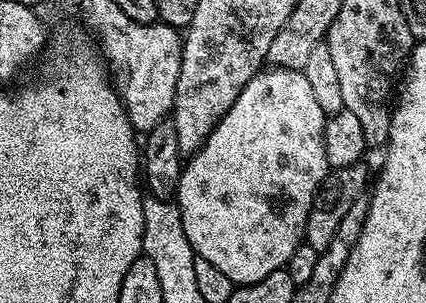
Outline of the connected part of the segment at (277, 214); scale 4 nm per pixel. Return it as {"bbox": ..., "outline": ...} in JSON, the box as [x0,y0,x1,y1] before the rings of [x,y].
{"bbox":[175,67,330,286],"outline":[[[269,67],[256,73],[247,83],[247,87],[243,87],[243,91],[239,91],[239,99],[235,99],[235,103],[231,103],[231,107],[218,119],[217,125],[207,135],[207,139],[202,143],[200,149],[182,164],[175,204],[179,207],[179,215],[183,219],[183,235],[187,235],[187,243],[191,243],[194,254],[207,259],[207,263],[212,263],[218,271],[223,271],[223,275],[227,275],[227,279],[231,279],[234,286],[259,283],[259,279],[271,275],[271,271],[284,269],[285,264],[291,259],[295,247],[304,242],[307,215],[313,206],[317,188],[321,186],[326,173],[330,170],[325,154],[325,144],[321,141],[326,116],[323,107],[319,107],[319,102],[315,100],[315,95],[311,92],[311,83],[307,83],[302,70]]]}

